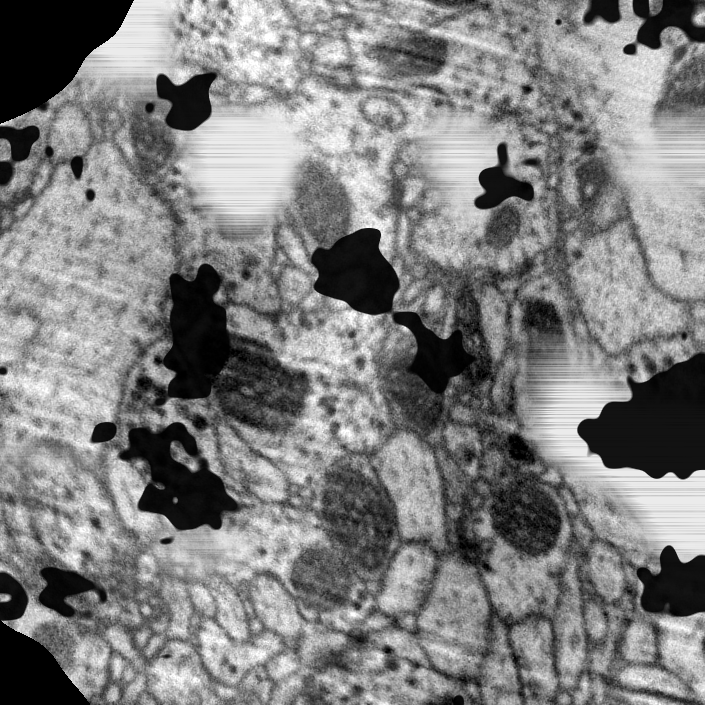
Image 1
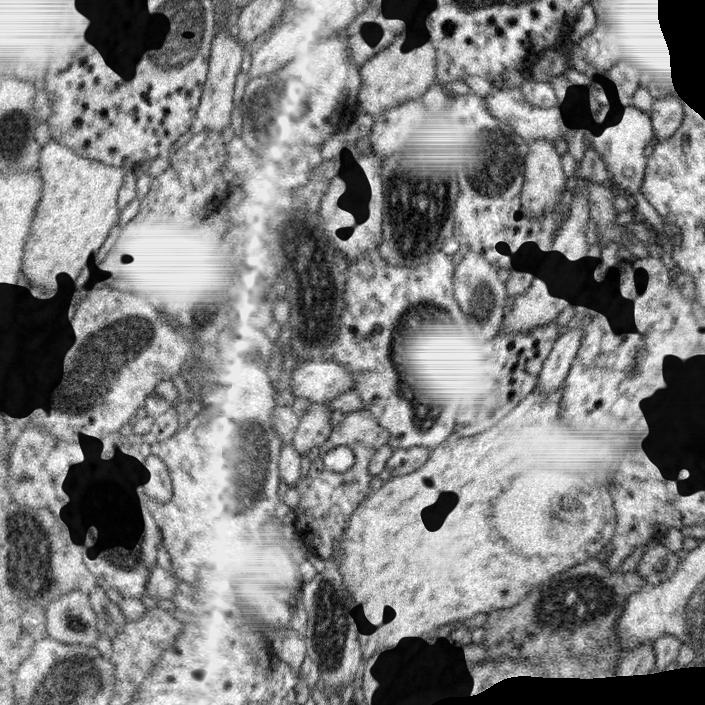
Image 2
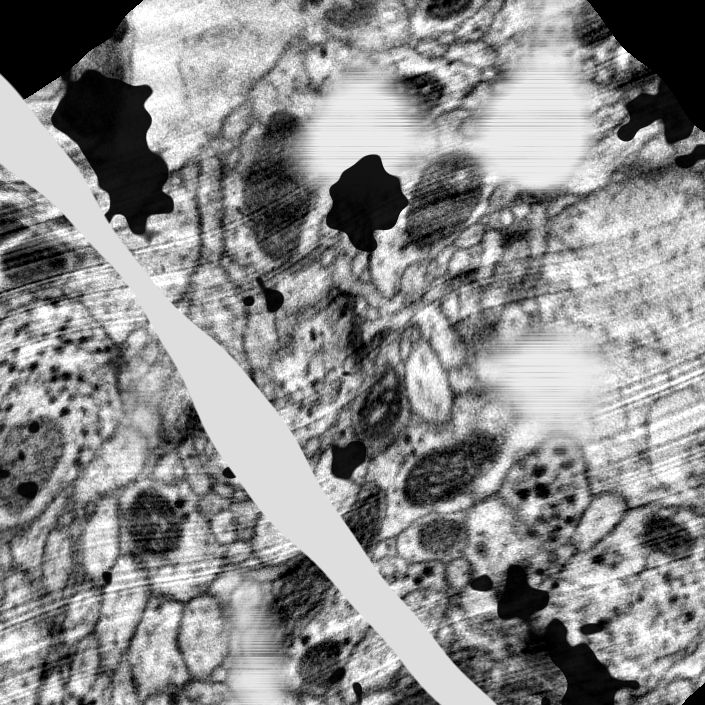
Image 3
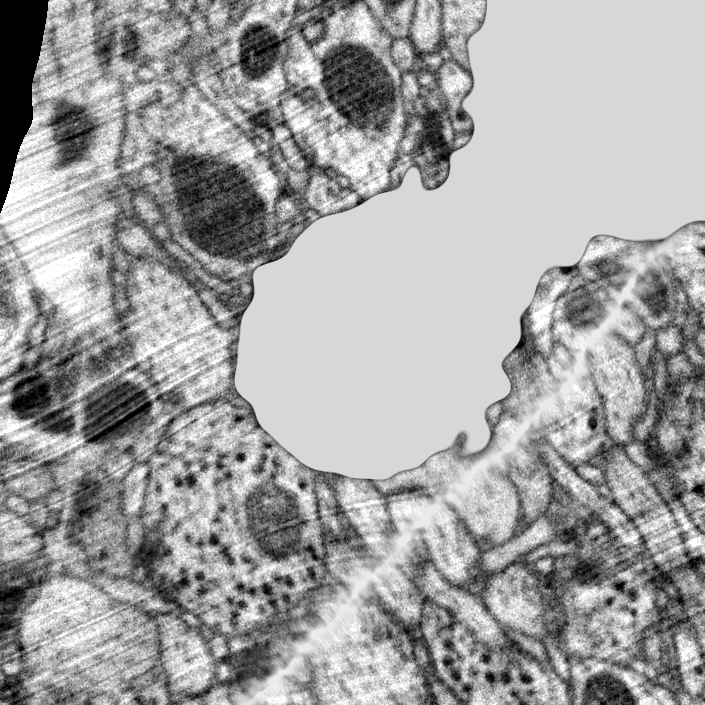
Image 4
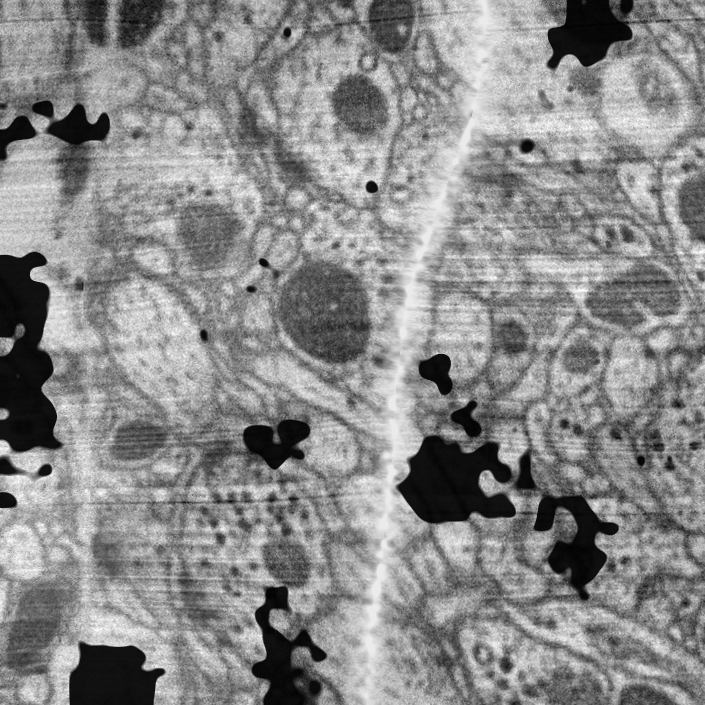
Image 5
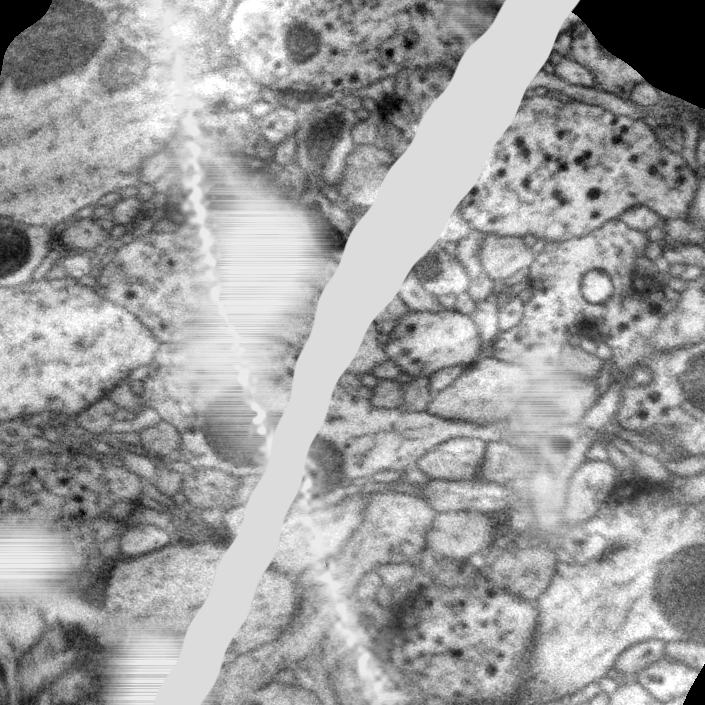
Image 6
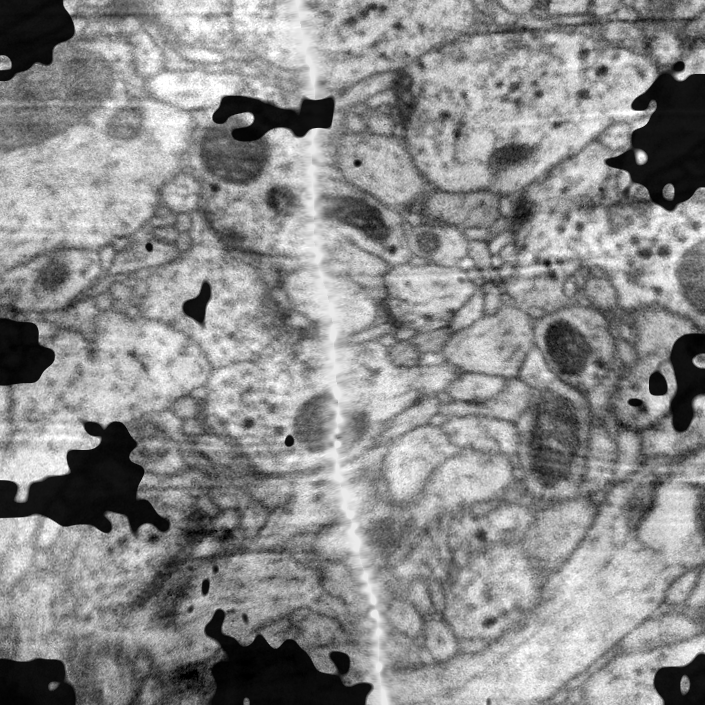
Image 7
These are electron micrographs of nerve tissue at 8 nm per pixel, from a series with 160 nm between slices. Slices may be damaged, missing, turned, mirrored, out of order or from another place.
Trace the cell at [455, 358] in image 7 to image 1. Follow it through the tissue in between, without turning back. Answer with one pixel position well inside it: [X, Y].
[453, 629]

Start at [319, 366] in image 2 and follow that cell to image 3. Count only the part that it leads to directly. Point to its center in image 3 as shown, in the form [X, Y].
[425, 388]

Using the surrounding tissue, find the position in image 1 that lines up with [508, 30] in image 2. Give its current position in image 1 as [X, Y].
[382, 701]

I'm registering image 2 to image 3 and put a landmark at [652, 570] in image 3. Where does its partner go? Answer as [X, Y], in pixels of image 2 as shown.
[608, 386]

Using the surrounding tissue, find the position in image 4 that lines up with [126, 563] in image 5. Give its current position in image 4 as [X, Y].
[100, 533]

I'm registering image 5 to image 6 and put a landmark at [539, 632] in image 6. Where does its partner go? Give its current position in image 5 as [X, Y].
[293, 596]

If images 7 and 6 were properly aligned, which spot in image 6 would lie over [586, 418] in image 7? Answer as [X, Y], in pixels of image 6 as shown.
[545, 482]

